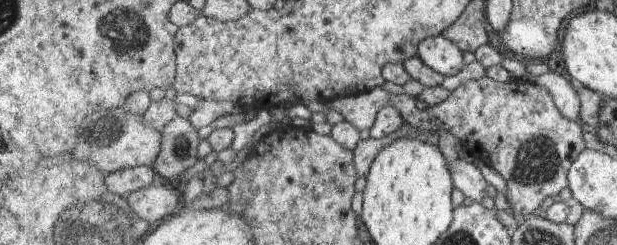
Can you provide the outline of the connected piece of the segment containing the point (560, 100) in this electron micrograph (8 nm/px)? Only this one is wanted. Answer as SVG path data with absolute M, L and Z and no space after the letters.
M547 71L539 76L530 76L528 80L530 83L548 88L556 107L560 109L564 117L568 117L570 121L576 121L576 123L581 120L580 97L578 97L578 89L576 89L574 80L570 81L556 71Z

